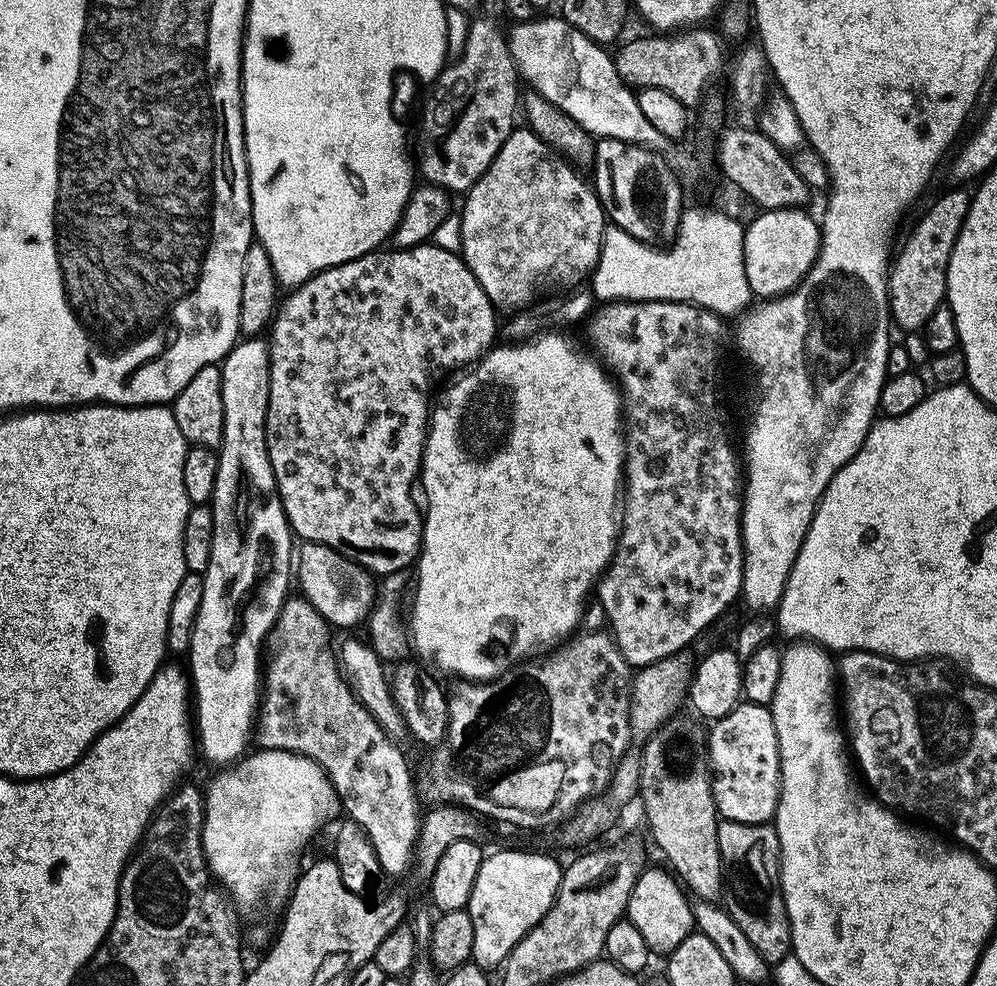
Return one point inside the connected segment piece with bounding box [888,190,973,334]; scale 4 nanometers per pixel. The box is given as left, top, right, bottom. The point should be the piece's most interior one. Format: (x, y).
(918, 282)

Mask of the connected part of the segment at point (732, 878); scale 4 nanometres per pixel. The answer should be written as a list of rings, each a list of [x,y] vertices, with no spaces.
[[[724,820],[718,830],[718,850],[728,873],[726,884],[740,896],[727,897],[726,910],[746,934],[750,946],[770,966],[783,962],[792,951],[792,927],[780,886],[780,839],[772,824],[743,824]]]

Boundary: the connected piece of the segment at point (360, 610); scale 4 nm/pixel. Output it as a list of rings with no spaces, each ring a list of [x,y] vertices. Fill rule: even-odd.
[[[304,542],[299,545],[298,588],[300,584],[303,599],[310,601],[314,610],[318,610],[320,617],[333,629],[356,628],[359,624],[361,627],[368,620],[378,599],[377,585],[372,583],[373,577],[365,574],[345,553],[321,544]]]

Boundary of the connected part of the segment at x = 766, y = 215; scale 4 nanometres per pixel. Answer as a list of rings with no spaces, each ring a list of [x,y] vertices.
[[[807,211],[764,212],[757,215],[756,220],[749,223],[745,234],[745,264],[749,286],[755,297],[762,300],[780,299],[784,295],[796,291],[803,284],[808,272],[816,264],[821,250],[822,228],[807,216]]]

